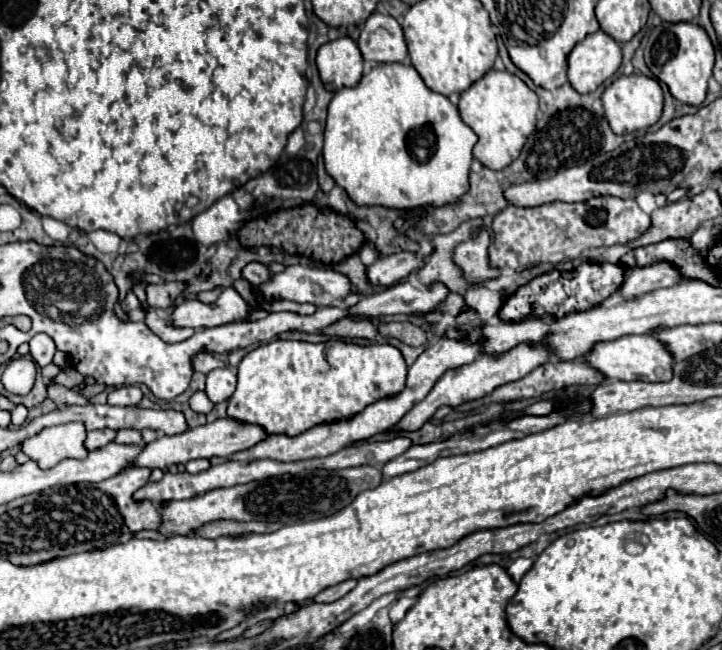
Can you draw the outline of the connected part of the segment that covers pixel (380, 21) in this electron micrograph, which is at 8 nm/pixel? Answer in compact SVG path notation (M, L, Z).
M372 13L368 17L358 39L358 49L364 61L374 63L388 63L388 61L404 63L408 57L400 23L394 17L382 13Z

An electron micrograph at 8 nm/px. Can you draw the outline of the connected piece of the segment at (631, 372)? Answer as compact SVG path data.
M626 335L616 341L598 343L586 357L586 363L612 381L668 381L674 365L672 353L668 353L668 349L664 349L664 345L660 345L660 341L656 341L652 335Z

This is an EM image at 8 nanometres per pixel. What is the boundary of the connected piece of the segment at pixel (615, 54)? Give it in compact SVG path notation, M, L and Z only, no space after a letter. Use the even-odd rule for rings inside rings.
M596 31L572 49L568 57L568 81L580 95L594 93L618 71L620 63L620 45L604 31Z

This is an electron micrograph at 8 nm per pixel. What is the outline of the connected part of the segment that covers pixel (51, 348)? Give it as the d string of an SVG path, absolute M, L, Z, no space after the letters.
M38 333L30 339L30 355L36 361L36 365L40 365L40 367L50 365L54 353L56 353L56 345L48 335Z

